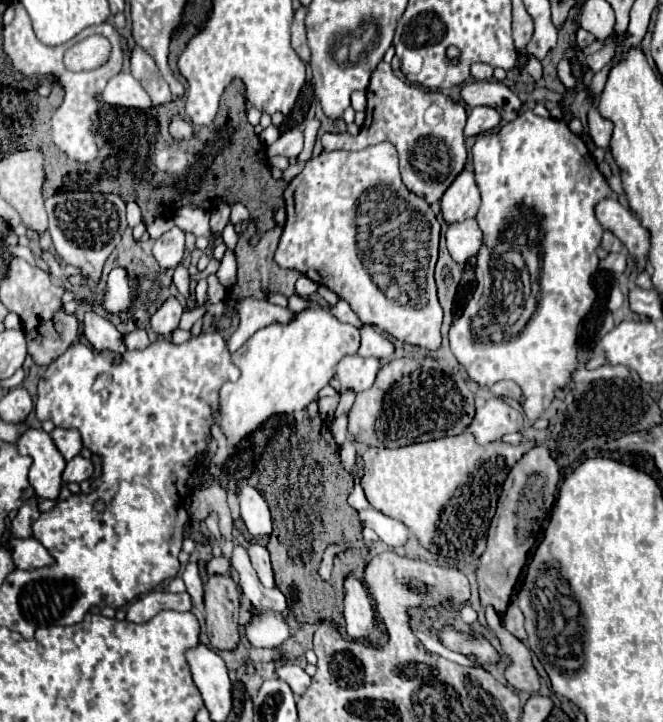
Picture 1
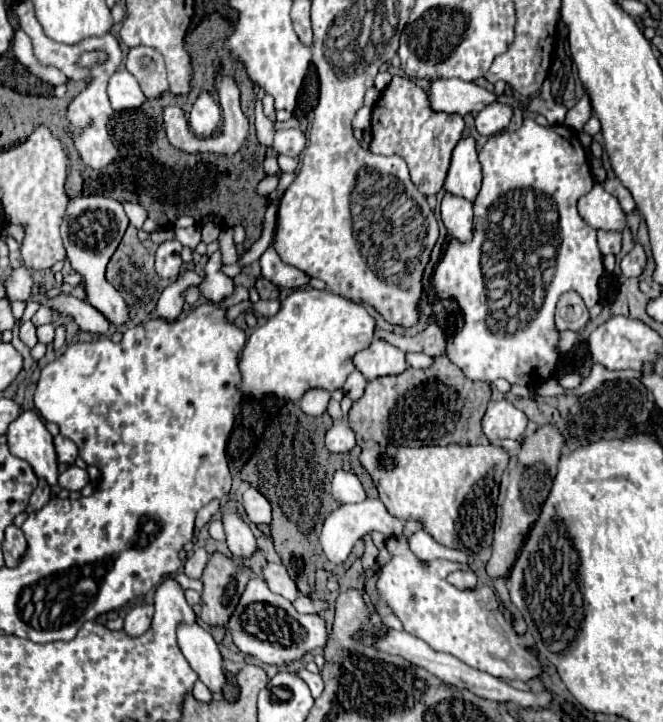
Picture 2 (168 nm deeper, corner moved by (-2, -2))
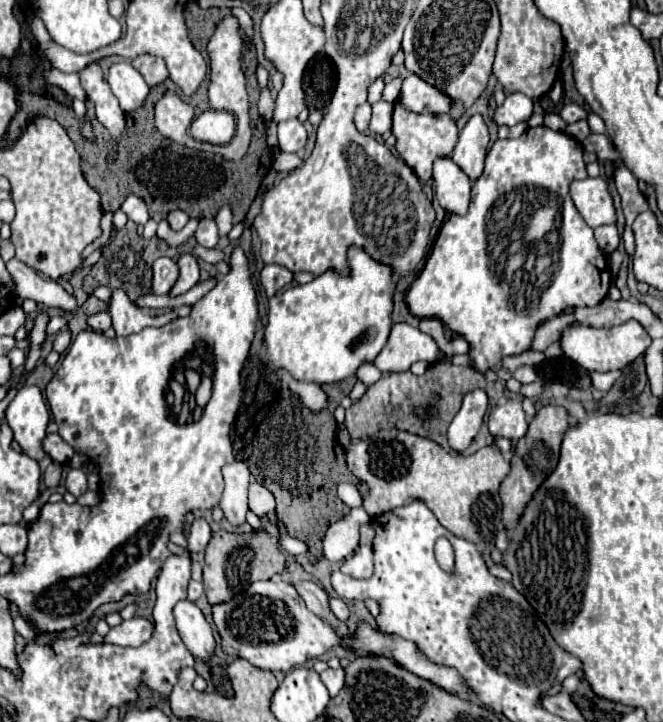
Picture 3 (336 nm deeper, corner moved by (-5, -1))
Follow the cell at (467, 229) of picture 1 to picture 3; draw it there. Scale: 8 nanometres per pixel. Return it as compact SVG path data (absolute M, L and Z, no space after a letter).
M450 155L438 157L434 161L432 179L434 179L434 191L436 191L436 197L438 197L438 203L448 213L464 215L468 211L468 203L470 203L470 187L472 187L472 181L452 161Z

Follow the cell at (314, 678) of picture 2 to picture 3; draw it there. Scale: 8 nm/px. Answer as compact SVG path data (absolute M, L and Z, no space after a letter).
M326 669L324 673L320 673L324 685L330 691L330 697L336 697L340 693L340 689L344 687L344 669Z

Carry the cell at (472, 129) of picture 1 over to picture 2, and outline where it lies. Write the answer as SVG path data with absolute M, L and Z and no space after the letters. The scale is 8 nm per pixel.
M493 102L493 104L485 106L475 116L475 128L483 136L493 136L493 134L497 134L509 126L511 114L513 114L511 106L501 104L501 102Z

